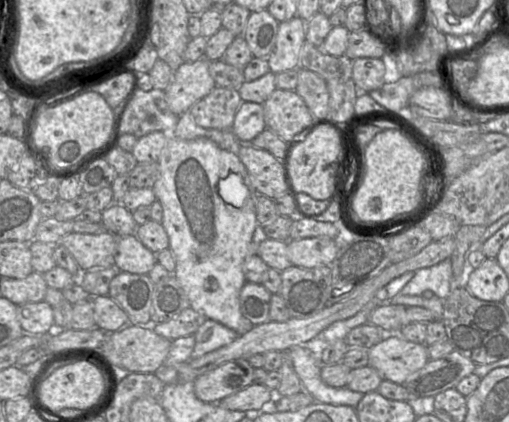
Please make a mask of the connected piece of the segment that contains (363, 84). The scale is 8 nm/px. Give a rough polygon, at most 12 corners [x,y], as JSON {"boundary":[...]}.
{"boundary":[[382,58],[352,60],[352,75],[360,93],[384,84]]}

